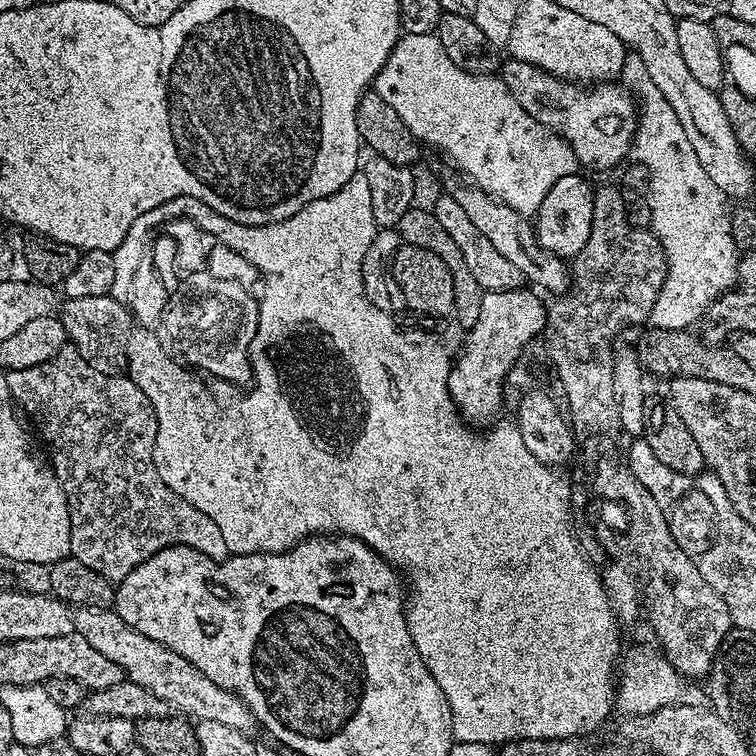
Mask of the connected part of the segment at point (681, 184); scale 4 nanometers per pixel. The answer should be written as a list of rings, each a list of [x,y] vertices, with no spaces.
[[[628,54],[625,58],[624,65],[621,68],[619,79],[622,81],[623,87],[632,93],[638,104],[638,123],[636,125],[636,138],[632,146],[631,155],[637,161],[644,163],[650,170],[652,175],[652,223],[651,231],[656,231],[659,247],[663,248],[666,258],[668,259],[668,273],[666,274],[666,282],[660,291],[660,297],[656,299],[656,305],[650,317],[650,324],[653,329],[665,332],[666,330],[688,330],[693,327],[692,323],[696,319],[699,321],[701,317],[707,313],[711,304],[724,295],[725,292],[735,289],[738,284],[740,275],[740,259],[741,253],[738,251],[734,242],[734,234],[732,233],[732,214],[730,211],[729,197],[724,195],[722,190],[718,190],[718,186],[714,186],[714,182],[710,182],[710,174],[706,174],[706,170],[702,166],[702,162],[698,162],[698,154],[694,154],[694,146],[690,146],[690,138],[686,138],[686,130],[682,126],[682,122],[678,122],[678,114],[674,114],[674,109],[670,107],[670,102],[666,102],[666,98],[662,98],[662,90],[658,90],[658,86],[654,86],[650,70],[646,70],[646,62],[642,62],[639,54]]]

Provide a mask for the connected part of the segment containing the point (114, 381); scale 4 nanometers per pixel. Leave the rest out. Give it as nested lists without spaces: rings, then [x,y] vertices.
[[[65,346],[54,358],[26,370],[7,373],[7,378],[13,401],[29,421],[32,419],[36,423],[35,431],[38,436],[40,431],[42,444],[44,439],[46,455],[66,494],[70,514],[70,554],[78,562],[90,566],[90,570],[98,570],[98,574],[108,580],[119,582],[130,574],[130,570],[142,566],[146,558],[154,558],[158,550],[170,546],[190,546],[211,560],[228,559],[230,553],[217,524],[206,518],[202,510],[190,506],[186,498],[178,498],[178,494],[158,478],[152,457],[158,418],[150,398],[146,398],[127,375],[106,374],[90,366],[76,348]]]

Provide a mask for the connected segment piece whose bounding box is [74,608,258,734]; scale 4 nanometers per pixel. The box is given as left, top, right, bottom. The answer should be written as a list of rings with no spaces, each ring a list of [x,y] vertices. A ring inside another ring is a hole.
[[[76,608],[74,630],[86,638],[94,650],[110,658],[110,662],[118,662],[130,682],[150,690],[150,694],[162,698],[162,702],[170,702],[177,713],[196,722],[222,722],[222,726],[231,726],[239,732],[252,734],[257,731],[256,718],[246,702],[242,702],[230,690],[222,690],[222,686],[210,682],[210,678],[206,678],[206,674],[194,666],[194,662],[186,662],[186,658],[182,658],[182,654],[174,654],[170,646],[154,642],[154,638],[146,638],[146,634],[138,634],[136,628],[126,626],[126,622],[122,622],[112,608]]]

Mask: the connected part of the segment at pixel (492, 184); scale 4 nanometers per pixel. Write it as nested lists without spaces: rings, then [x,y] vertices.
[[[404,32],[376,75],[374,91],[380,96],[469,96],[472,100],[475,96],[488,96],[488,195],[526,217],[540,209],[542,198],[550,194],[550,186],[558,178],[577,175],[576,155],[562,137],[534,122],[518,106],[515,91],[499,75],[472,76],[466,70],[458,70],[433,33]]]

